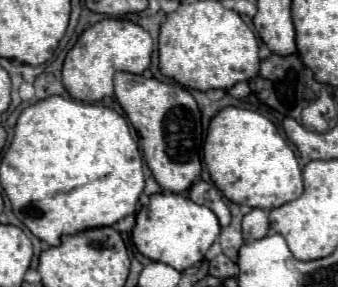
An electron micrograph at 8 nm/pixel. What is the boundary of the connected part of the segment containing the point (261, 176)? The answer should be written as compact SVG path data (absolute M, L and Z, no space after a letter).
M228 106L214 116L204 142L204 162L216 188L234 204L272 210L302 194L302 172L294 150L268 118L246 108Z

